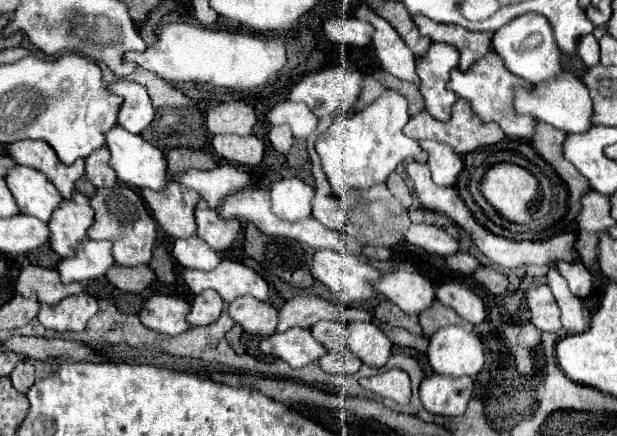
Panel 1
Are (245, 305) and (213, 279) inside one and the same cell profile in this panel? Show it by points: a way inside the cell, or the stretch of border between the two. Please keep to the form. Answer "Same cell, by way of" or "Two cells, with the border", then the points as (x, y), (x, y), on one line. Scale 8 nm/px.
Two cells, with the border (226, 304), (233, 302), (236, 298), (239, 298), (240, 296), (247, 295), (253, 296), (254, 298), (257, 298), (261, 301), (269, 301)

